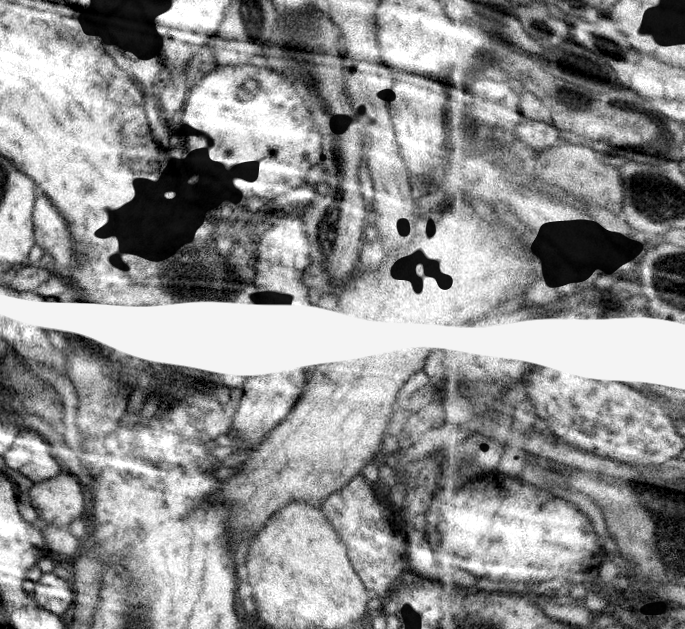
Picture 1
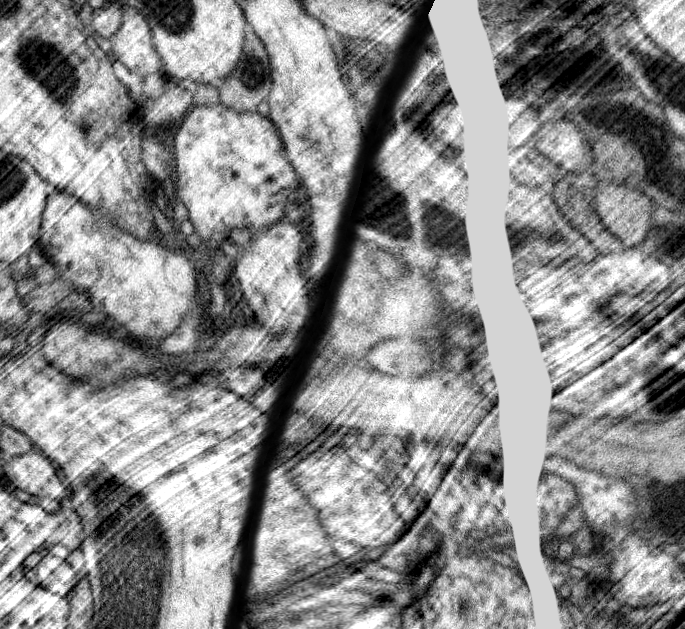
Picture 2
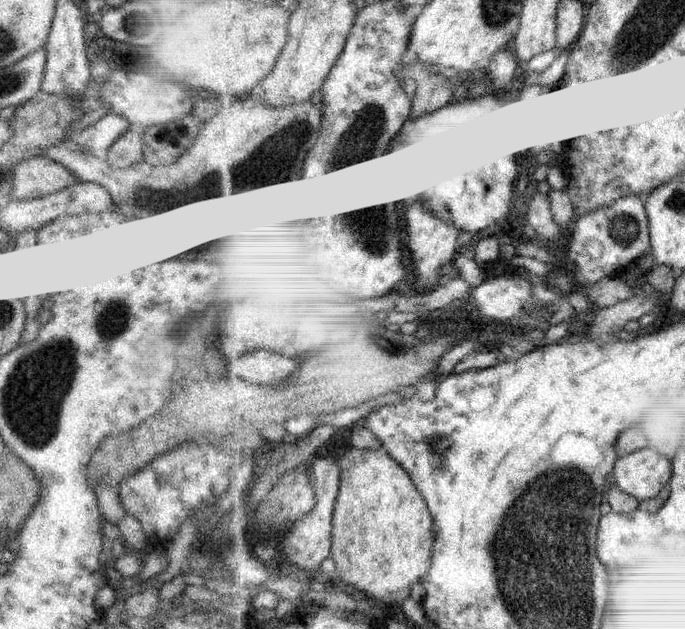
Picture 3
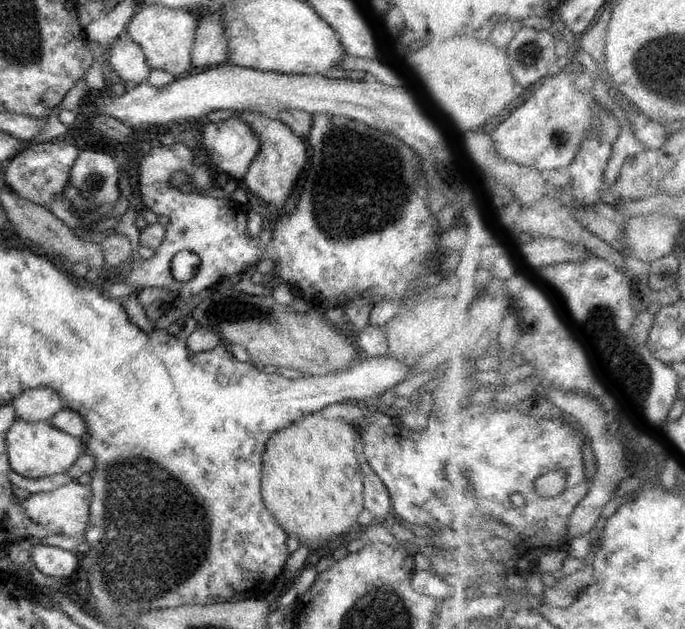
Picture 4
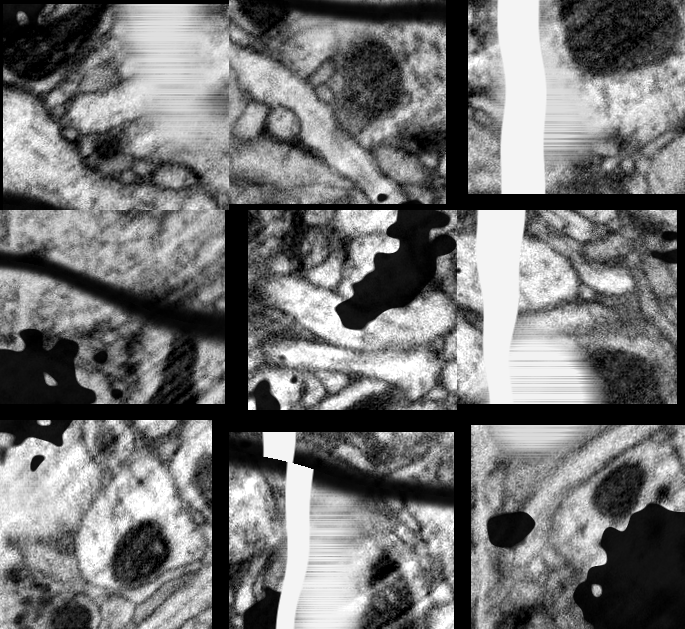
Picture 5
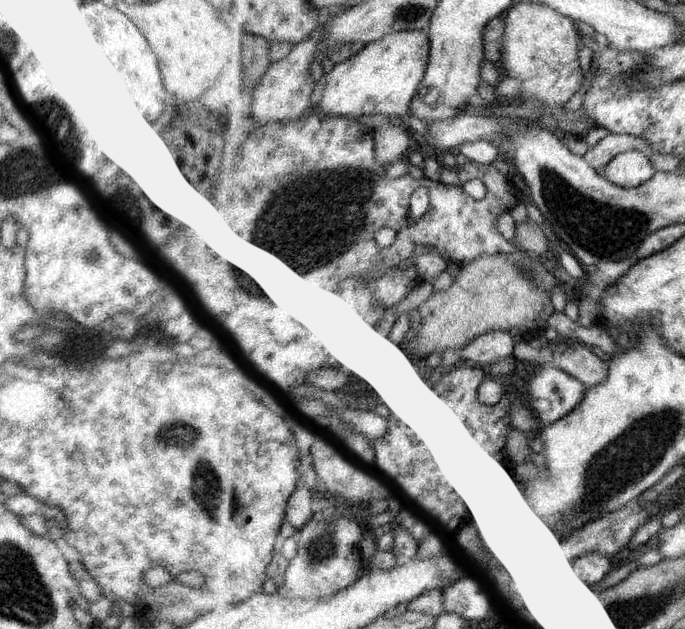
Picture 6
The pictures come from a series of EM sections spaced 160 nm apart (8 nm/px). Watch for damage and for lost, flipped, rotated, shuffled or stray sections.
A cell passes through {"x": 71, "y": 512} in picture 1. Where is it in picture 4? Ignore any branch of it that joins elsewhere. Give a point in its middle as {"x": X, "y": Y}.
{"x": 36, "y": 451}

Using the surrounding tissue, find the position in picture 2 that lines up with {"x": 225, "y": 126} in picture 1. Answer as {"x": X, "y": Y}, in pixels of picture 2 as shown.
{"x": 216, "y": 156}

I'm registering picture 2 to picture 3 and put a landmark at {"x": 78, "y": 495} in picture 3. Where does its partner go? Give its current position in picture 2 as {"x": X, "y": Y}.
{"x": 607, "y": 469}

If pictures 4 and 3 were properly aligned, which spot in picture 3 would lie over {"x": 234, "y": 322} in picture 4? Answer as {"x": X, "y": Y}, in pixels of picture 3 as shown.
{"x": 457, "y": 349}

